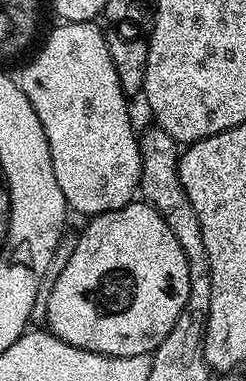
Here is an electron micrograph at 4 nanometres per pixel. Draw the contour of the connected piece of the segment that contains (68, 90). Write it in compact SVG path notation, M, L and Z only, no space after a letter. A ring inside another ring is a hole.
M61 22L56 26L60 27L49 33L40 52L18 75L20 88L34 113L38 113L38 121L42 121L54 165L54 177L69 208L73 212L81 211L84 217L122 209L137 198L140 186L140 141L137 128L132 128L132 115L128 112L129 96L125 95L118 81L105 32L100 32L95 22Z

